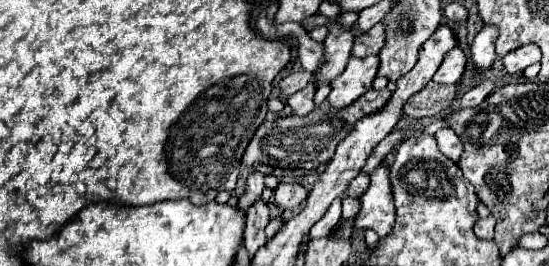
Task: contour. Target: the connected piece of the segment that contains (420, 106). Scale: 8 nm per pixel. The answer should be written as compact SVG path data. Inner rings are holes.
M432 80L428 82L426 88L412 94L412 98L404 102L402 116L408 116L408 118L436 116L448 110L448 106L456 100L458 90L460 90L458 84L438 84Z

